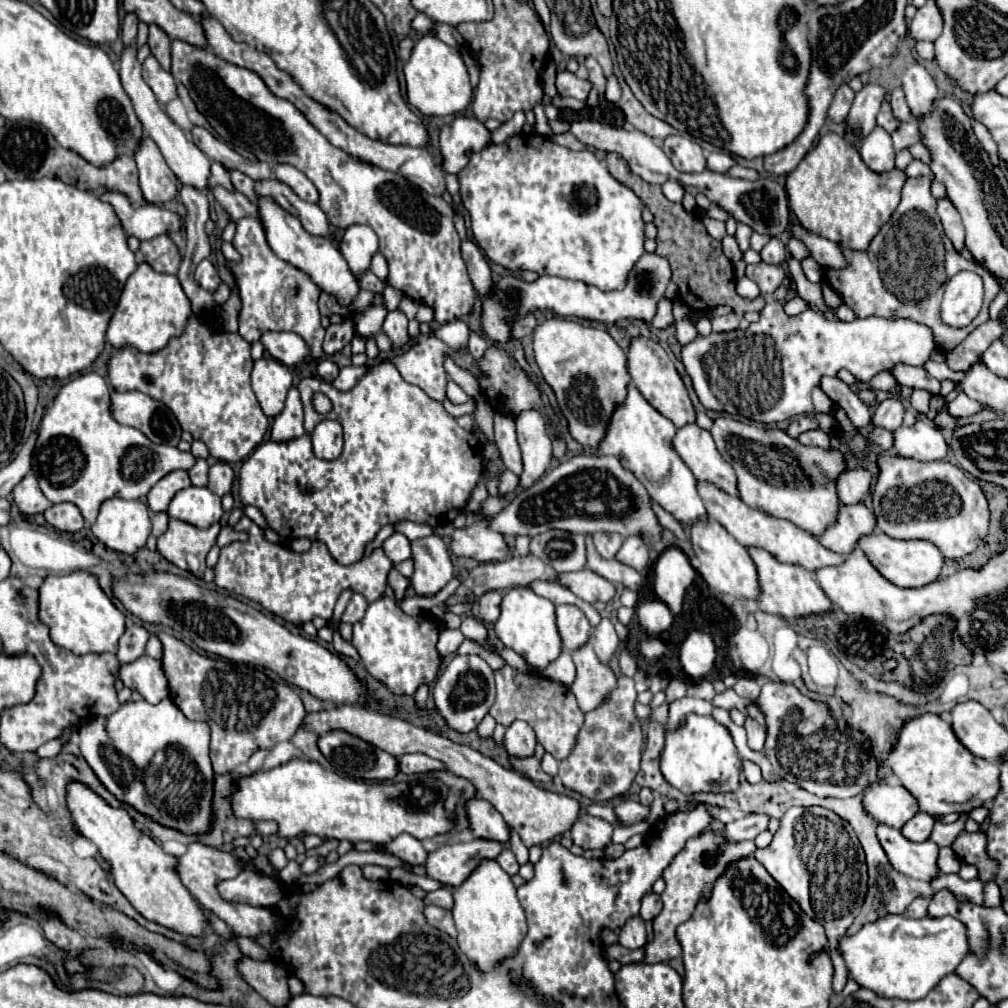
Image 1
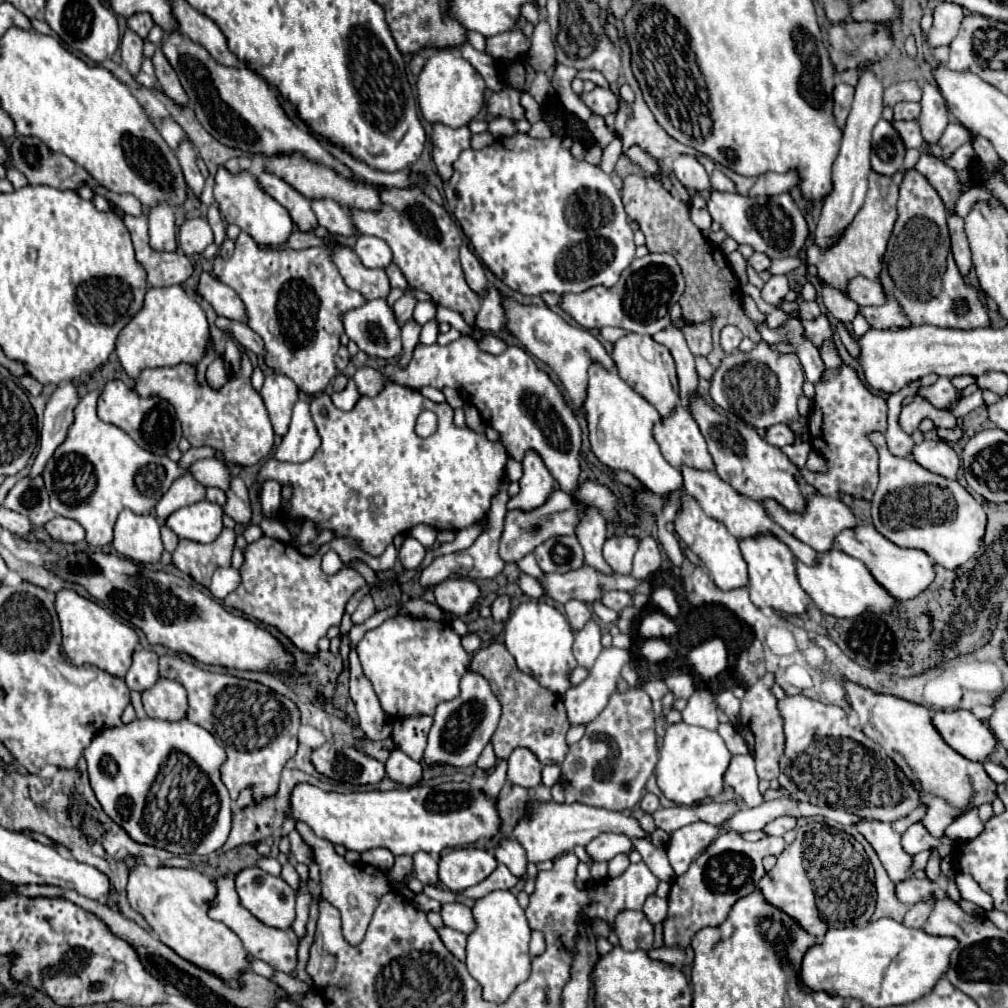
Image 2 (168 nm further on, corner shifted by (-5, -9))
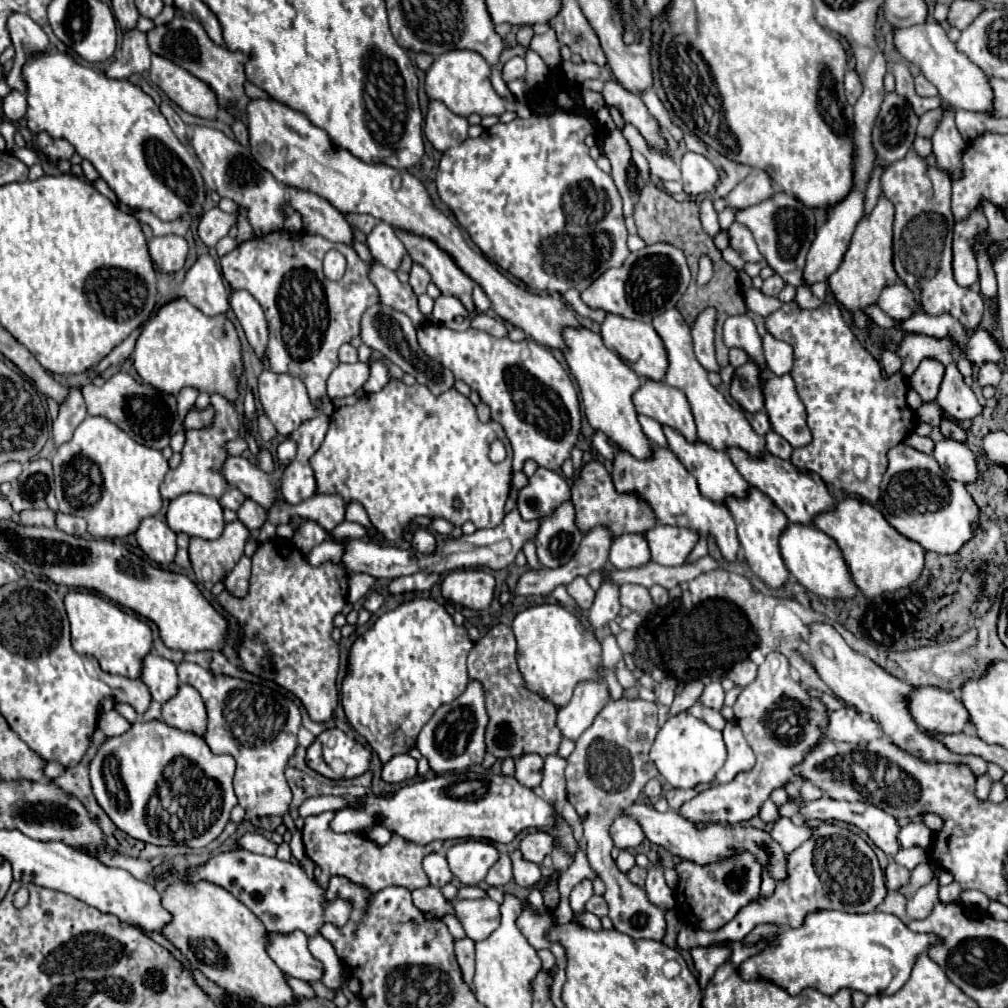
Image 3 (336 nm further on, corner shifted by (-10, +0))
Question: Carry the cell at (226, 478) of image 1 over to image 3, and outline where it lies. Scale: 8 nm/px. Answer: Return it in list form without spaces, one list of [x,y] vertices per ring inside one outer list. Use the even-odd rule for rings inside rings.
[[[246,500],[246,502],[240,506],[240,510],[238,510],[238,520],[240,520],[246,528],[250,528],[250,530],[262,528],[262,524],[266,522],[266,518],[268,518],[266,510],[264,510],[262,506],[258,506],[256,502],[252,502],[252,500]]]

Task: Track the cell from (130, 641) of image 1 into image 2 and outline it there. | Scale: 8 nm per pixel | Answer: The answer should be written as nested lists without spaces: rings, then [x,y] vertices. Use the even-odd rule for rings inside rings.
[[[137,647],[137,649],[133,651],[131,667],[127,669],[127,675],[125,675],[127,687],[133,689],[133,691],[149,689],[149,687],[159,679],[157,659],[159,659],[159,657],[157,657],[155,651]]]

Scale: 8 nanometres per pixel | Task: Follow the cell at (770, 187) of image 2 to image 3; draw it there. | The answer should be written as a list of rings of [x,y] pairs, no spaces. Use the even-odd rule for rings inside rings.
[[[752,168],[752,172],[726,196],[726,204],[738,212],[742,208],[760,204],[762,200],[770,198],[774,194],[772,180],[764,170]]]

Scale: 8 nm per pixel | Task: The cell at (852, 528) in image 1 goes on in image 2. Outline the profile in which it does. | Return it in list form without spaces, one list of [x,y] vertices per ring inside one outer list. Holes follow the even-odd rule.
[[[811,495],[807,497],[807,509],[805,513],[791,513],[785,511],[781,505],[777,505],[775,501],[765,501],[763,503],[765,511],[769,513],[769,517],[781,525],[787,533],[791,533],[793,537],[797,537],[799,541],[807,543],[809,547],[813,547],[817,553],[827,553],[833,547],[833,537],[837,537],[837,533],[841,533],[841,529],[853,529],[853,525],[857,525],[857,517],[853,515],[853,511],[835,497],[825,497],[825,495]]]

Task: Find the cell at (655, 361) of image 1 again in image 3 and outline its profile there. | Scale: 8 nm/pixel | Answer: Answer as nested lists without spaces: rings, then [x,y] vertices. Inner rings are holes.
[[[606,314],[604,322],[600,324],[600,334],[606,344],[606,348],[618,352],[618,356],[640,376],[640,378],[650,378],[650,380],[662,380],[668,368],[668,358],[664,344],[652,324],[640,322],[640,320],[626,320],[622,316]]]

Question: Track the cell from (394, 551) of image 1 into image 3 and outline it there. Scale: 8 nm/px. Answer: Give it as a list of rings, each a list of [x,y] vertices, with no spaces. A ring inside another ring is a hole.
[[[418,528],[412,538],[412,548],[422,554],[430,554],[436,548],[436,536],[426,528]]]

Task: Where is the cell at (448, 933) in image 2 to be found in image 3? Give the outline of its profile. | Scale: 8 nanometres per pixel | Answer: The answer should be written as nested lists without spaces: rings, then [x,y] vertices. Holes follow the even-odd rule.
[[[470,938],[456,940],[456,960],[462,972],[462,980],[466,980],[468,986],[472,986],[474,976],[474,942]]]

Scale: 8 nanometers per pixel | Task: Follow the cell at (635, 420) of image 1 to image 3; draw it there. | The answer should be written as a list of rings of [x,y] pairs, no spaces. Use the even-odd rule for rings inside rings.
[[[566,326],[562,328],[562,336],[564,336],[564,346],[566,346],[562,354],[568,362],[572,376],[578,382],[584,412],[586,412],[590,426],[594,430],[602,430],[608,436],[608,440],[616,442],[622,450],[630,452],[634,458],[640,458],[640,460],[650,458],[652,454],[650,440],[642,432],[638,418],[636,418],[634,404],[632,404],[632,394],[640,388],[640,378],[624,364],[624,360],[616,352],[604,346],[600,334],[590,332],[588,328]]]

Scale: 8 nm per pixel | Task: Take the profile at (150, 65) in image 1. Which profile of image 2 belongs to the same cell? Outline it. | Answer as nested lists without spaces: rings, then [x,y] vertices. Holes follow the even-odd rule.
[[[143,59],[141,71],[139,71],[139,75],[135,77],[135,81],[141,83],[143,87],[147,87],[147,89],[155,89],[155,87],[157,87],[157,75],[155,75],[155,69],[153,69],[151,59]]]

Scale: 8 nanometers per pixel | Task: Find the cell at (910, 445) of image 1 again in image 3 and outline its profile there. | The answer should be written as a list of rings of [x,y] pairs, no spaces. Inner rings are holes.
[[[944,438],[936,444],[932,456],[940,464],[946,478],[958,480],[962,484],[970,484],[978,480],[976,454],[966,444]]]

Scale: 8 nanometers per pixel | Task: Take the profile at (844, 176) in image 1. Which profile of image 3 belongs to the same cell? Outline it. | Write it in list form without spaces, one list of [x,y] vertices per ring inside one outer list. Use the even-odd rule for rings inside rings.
[[[880,196],[872,214],[858,222],[842,266],[828,278],[830,290],[836,296],[836,300],[852,314],[854,324],[868,332],[872,330],[874,322],[866,314],[866,308],[878,302],[882,288],[898,282],[898,274],[894,272],[892,266],[892,220],[894,220],[894,206],[888,198]]]

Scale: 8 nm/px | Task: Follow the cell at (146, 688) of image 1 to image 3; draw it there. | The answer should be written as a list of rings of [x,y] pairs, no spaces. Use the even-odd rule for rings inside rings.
[[[182,684],[178,694],[162,706],[162,720],[178,730],[204,736],[206,708],[202,704],[202,696],[198,696],[198,690]]]

